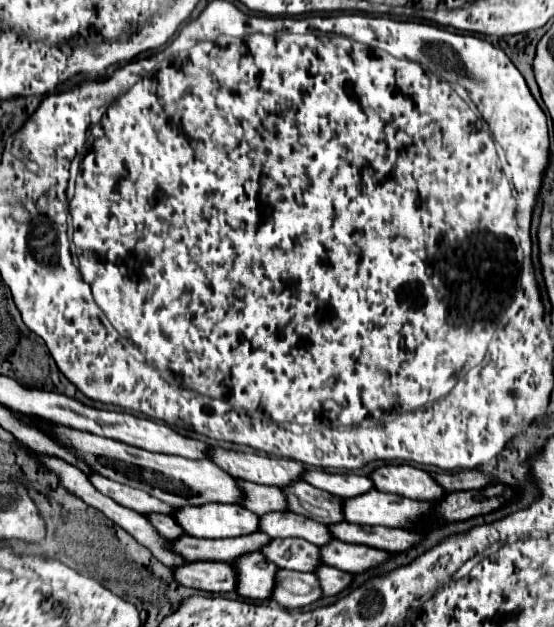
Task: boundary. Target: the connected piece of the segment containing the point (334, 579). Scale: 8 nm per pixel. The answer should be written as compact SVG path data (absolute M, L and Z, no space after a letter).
M319 567L317 571L317 577L319 577L319 583L321 583L321 589L323 589L323 595L331 597L331 595L337 595L341 593L343 589L347 589L353 581L353 575L351 573L345 573L341 569L335 569L335 567Z

